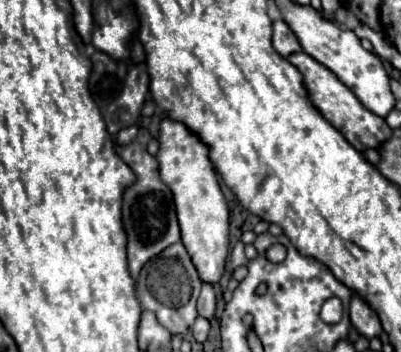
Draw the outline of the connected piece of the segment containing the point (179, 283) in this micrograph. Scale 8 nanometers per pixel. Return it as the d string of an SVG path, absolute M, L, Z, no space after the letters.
M175 243L167 247L161 255L157 255L155 259L143 265L139 279L137 279L137 293L139 293L141 307L153 311L157 315L157 321L165 329L169 329L173 335L185 335L197 317L195 303L199 297L201 283L203 281L199 279L197 269L187 249L183 247L183 243Z

